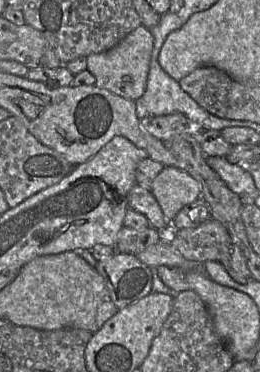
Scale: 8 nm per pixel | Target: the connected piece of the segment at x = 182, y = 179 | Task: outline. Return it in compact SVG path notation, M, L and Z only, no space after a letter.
M165 166L153 180L150 191L158 201L167 223L172 223L184 206L201 198L200 183L175 166Z

